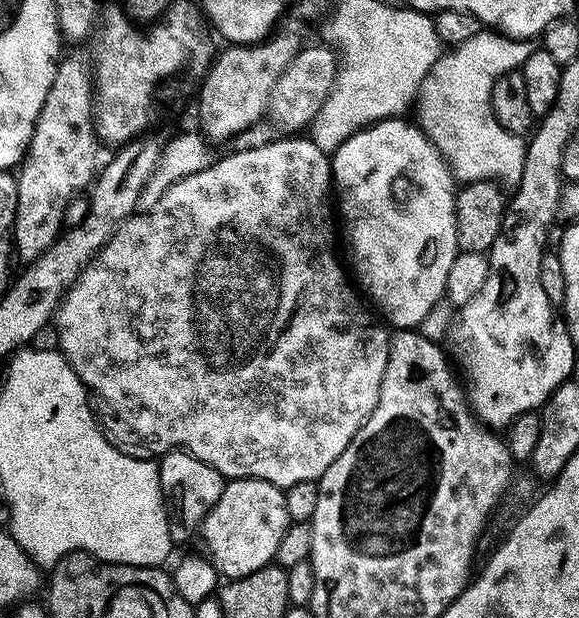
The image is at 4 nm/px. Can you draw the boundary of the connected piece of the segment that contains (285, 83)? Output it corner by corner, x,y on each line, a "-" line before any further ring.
325,43
317,44
307,44
301,49
296,59
292,59
288,67
284,67
284,75
276,79
276,87
272,87
272,95
268,95
266,117
279,131
294,135
305,130
314,122
320,107
324,107
324,99
328,99
332,91
338,74
338,55
331,46

